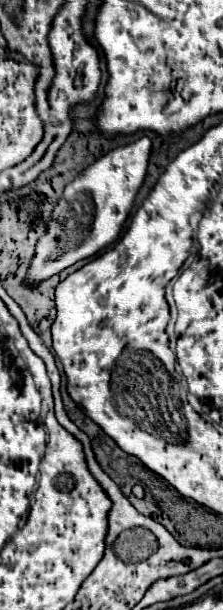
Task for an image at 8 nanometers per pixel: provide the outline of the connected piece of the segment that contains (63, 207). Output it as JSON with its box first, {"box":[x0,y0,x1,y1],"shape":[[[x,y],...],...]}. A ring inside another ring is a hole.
{"box":[24,135,152,287],"shape":[[[142,135],[132,143],[110,149],[64,187],[52,217],[46,221],[46,231],[34,247],[34,255],[24,277],[24,287],[38,287],[48,277],[74,265],[76,261],[92,257],[96,251],[118,239],[122,225],[132,209],[134,197],[144,181],[150,151],[152,141]]]}

